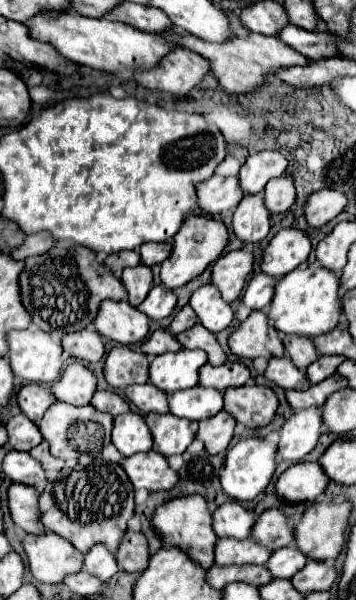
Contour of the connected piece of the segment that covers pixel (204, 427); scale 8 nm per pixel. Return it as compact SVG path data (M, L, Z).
M221 410L219 414L197 424L195 438L205 444L205 450L209 454L219 454L227 450L233 438L233 428L235 428L235 418L231 418L231 414Z

